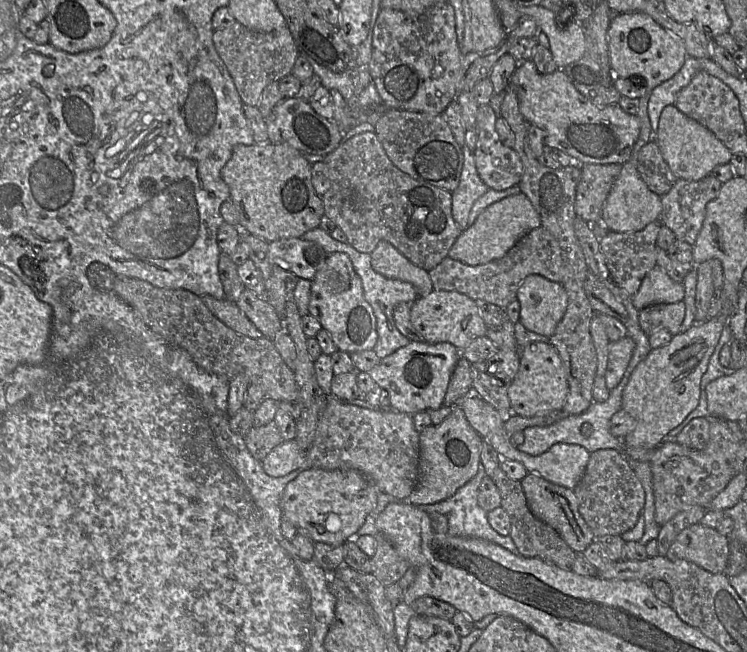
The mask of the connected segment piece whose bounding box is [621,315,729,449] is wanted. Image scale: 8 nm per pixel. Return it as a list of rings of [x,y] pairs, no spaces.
[[[719,315],[704,323],[693,325],[688,331],[673,335],[667,345],[651,349],[647,357],[638,364],[622,393],[622,409],[636,421],[634,430],[623,439],[626,446],[656,449],[667,440],[668,433],[680,425],[698,406],[702,376],[707,370],[709,360],[728,319],[726,316]]]

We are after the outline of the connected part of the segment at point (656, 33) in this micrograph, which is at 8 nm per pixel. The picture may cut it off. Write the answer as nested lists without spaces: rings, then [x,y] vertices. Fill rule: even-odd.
[[[630,12],[630,13],[615,13],[612,17],[612,20],[610,22],[610,26],[607,32],[607,43],[608,43],[608,48],[609,48],[609,56],[610,56],[610,65],[611,65],[611,69],[613,72],[614,77],[622,77],[622,78],[627,78],[627,79],[631,79],[631,80],[637,80],[637,84],[643,84],[644,85],[644,95],[642,95],[639,99],[640,103],[639,103],[639,109],[637,112],[637,117],[639,119],[640,122],[640,134],[638,137],[638,140],[635,144],[635,147],[633,149],[633,155],[635,156],[635,165],[636,165],[636,156],[637,153],[639,151],[639,149],[641,147],[643,147],[645,144],[647,144],[649,141],[651,141],[652,139],[654,139],[654,133],[651,129],[651,123],[650,123],[650,119],[648,116],[648,102],[650,99],[650,95],[652,90],[657,87],[658,85],[662,84],[663,82],[669,80],[670,78],[672,78],[675,74],[677,74],[679,72],[679,70],[682,68],[683,64],[685,63],[686,58],[688,57],[685,45],[683,43],[683,41],[673,35],[672,33],[670,33],[668,30],[666,30],[665,28],[663,28],[661,25],[659,25],[652,17],[650,17],[649,15],[645,14],[645,13],[641,13],[641,12]]]

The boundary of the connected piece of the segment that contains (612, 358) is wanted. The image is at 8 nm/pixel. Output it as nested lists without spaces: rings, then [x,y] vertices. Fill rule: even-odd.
[[[626,335],[624,338],[610,343],[609,357],[605,373],[607,388],[613,390],[621,381],[635,349],[633,339]]]

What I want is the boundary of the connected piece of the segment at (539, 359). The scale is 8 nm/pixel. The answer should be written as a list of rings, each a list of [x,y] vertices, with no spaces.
[[[532,342],[519,350],[520,365],[516,376],[508,385],[511,413],[532,417],[544,412],[561,411],[569,385],[562,360],[549,342]]]

